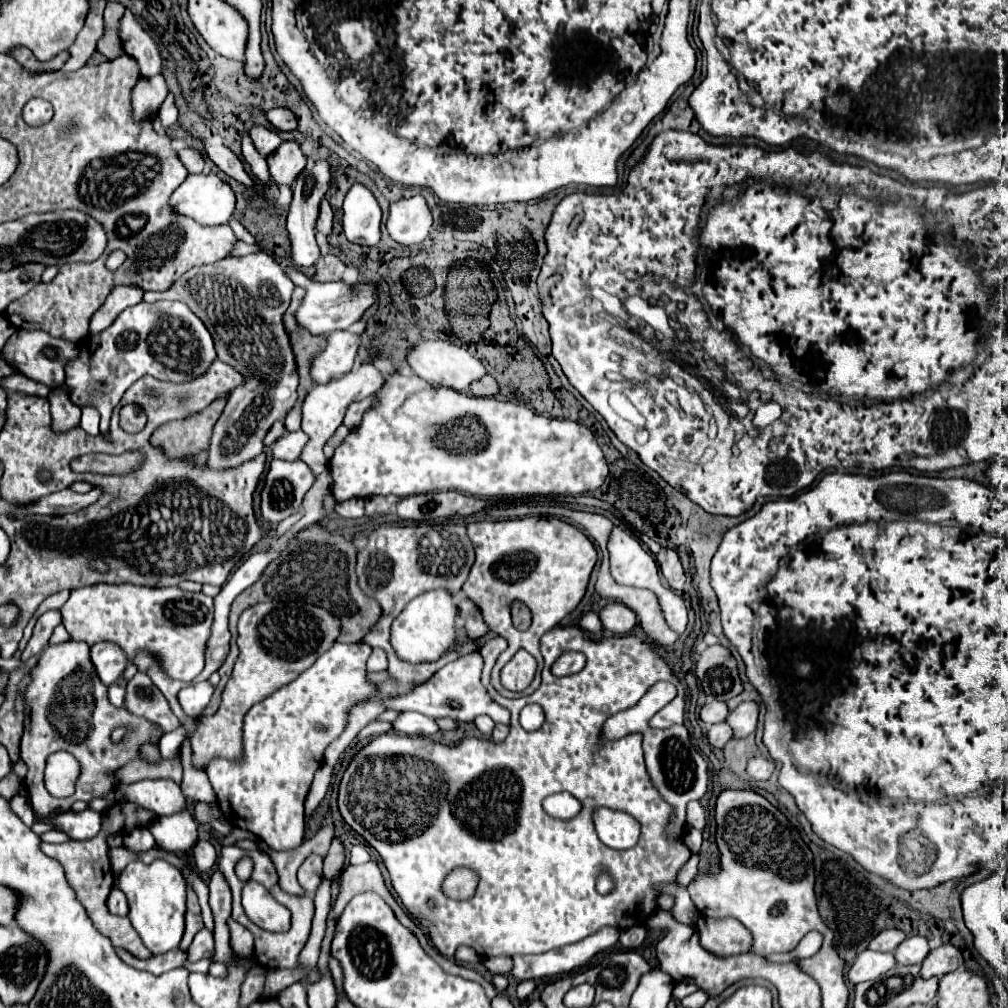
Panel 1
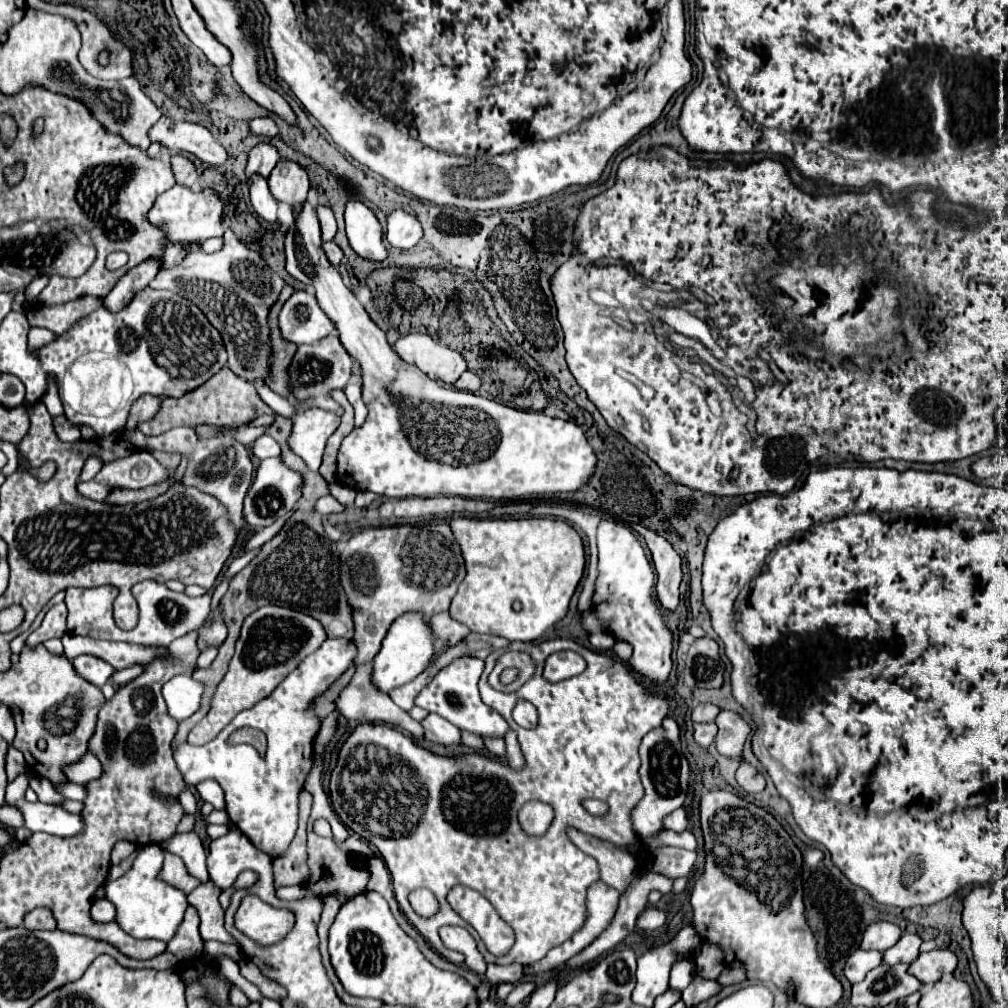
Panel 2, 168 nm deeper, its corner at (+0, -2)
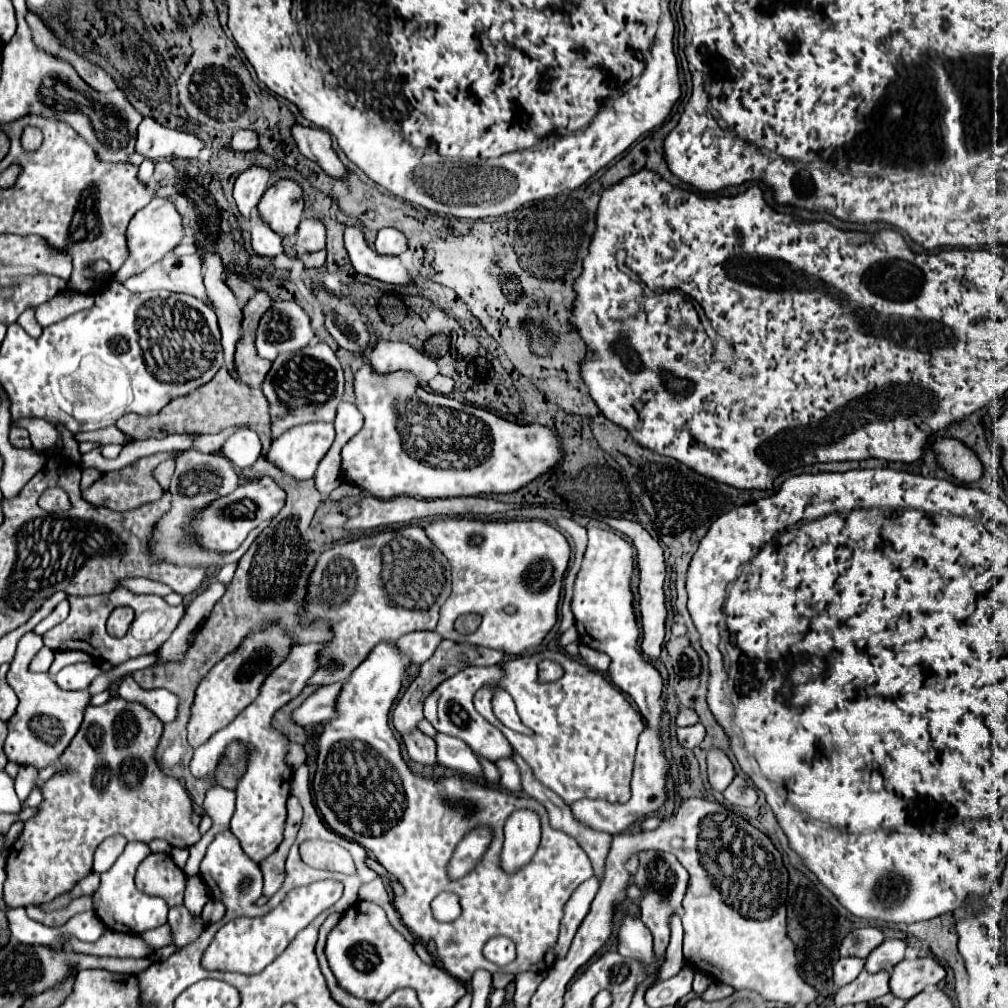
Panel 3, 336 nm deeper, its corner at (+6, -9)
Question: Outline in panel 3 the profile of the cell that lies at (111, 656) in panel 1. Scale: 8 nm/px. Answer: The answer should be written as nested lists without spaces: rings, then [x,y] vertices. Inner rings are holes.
[[[75,663],[75,665],[67,665],[63,667],[57,675],[55,675],[55,683],[61,689],[67,691],[77,691],[77,689],[87,689],[91,685],[91,681],[101,675],[101,667],[97,663]]]

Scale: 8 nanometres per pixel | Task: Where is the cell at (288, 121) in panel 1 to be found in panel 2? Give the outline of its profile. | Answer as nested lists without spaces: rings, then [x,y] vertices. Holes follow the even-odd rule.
[[[255,118],[255,120],[249,122],[249,126],[251,126],[251,132],[257,134],[257,136],[273,138],[273,136],[279,134],[279,128],[271,118]]]

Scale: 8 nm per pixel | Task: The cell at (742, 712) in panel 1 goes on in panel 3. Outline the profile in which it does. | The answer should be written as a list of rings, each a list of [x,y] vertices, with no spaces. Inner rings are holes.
[[[711,749],[707,755],[707,775],[713,789],[723,791],[735,777],[733,763],[721,749]]]

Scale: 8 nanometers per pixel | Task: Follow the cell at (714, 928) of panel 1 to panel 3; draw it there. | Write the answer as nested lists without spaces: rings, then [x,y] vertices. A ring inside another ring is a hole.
[[[695,971],[695,977],[693,977],[693,991],[695,991],[695,993],[703,993],[703,991],[709,987],[711,981],[713,981],[713,979],[711,979],[707,973]]]

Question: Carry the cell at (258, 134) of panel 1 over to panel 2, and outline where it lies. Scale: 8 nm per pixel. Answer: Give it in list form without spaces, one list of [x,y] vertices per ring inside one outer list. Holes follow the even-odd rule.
[[[257,144],[251,152],[249,152],[249,162],[247,162],[247,168],[245,168],[245,174],[247,174],[247,184],[251,184],[251,178],[255,174],[263,176],[263,178],[269,178],[273,166],[277,164],[279,160],[279,154],[277,150],[271,146],[271,144]]]

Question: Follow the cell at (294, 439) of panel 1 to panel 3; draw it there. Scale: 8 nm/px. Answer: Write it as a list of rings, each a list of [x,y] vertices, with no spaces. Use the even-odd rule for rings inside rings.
[[[251,429],[239,431],[233,437],[227,439],[221,453],[237,467],[237,469],[249,469],[259,457],[261,457],[261,441]]]

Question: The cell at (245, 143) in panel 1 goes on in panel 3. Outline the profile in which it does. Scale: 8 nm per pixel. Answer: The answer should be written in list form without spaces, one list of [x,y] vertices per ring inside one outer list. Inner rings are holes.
[[[257,209],[251,211],[249,223],[251,223],[251,245],[253,245],[255,253],[265,255],[265,257],[275,257],[275,255],[279,255],[283,251],[281,235],[275,233],[267,225],[267,221],[259,215]]]

